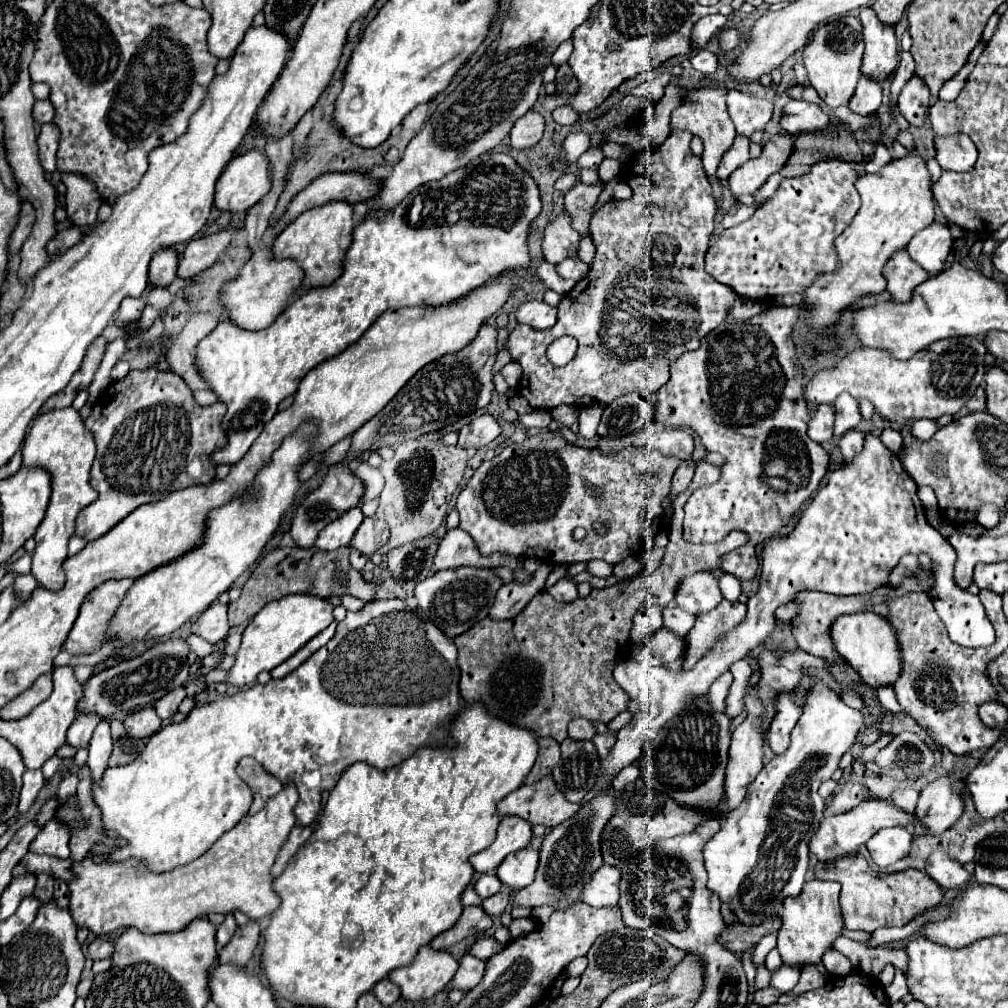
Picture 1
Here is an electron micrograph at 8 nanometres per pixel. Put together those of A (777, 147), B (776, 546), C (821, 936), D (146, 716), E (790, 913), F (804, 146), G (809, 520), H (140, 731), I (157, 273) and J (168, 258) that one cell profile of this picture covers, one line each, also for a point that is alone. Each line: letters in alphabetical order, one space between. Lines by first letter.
A
B G
C E
D H
F
I J

